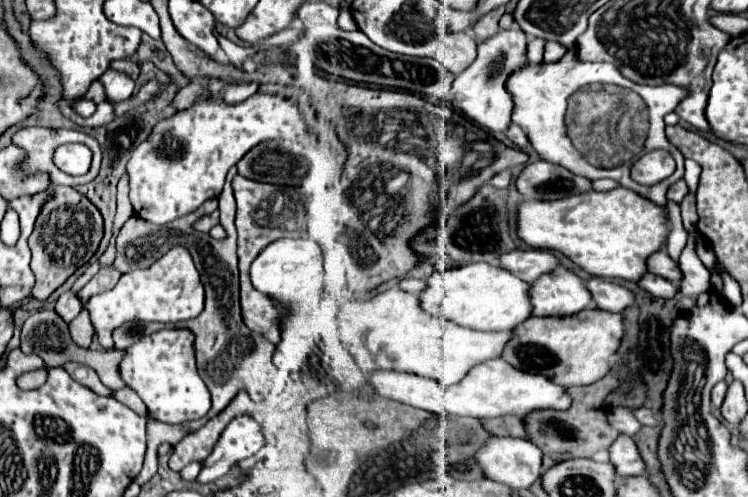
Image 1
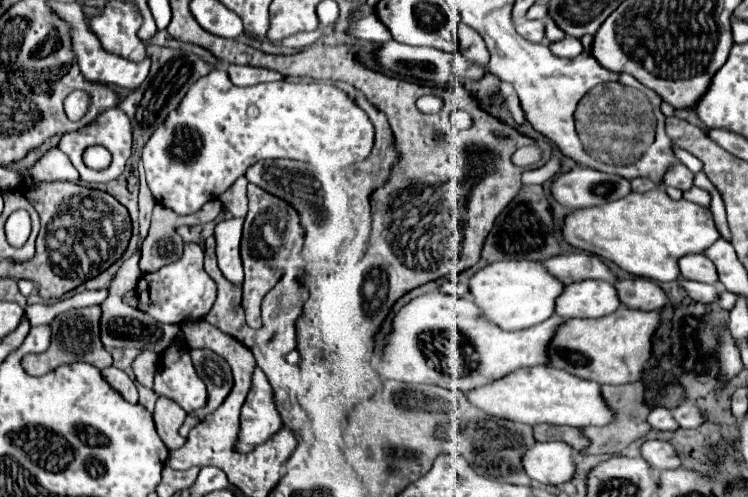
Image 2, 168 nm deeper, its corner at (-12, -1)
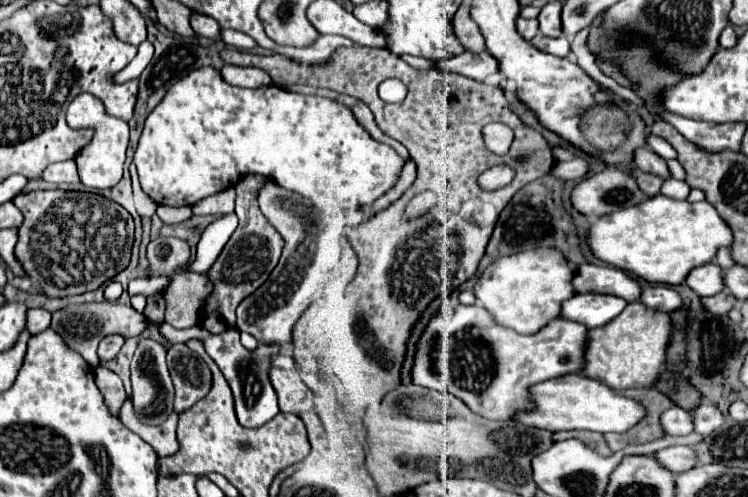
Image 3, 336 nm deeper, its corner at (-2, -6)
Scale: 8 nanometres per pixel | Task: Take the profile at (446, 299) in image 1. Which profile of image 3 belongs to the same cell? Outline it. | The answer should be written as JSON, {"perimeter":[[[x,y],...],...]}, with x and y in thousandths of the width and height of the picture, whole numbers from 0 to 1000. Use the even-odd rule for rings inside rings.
{"perimeter":[[[711,501],[709,509],[671,517],[650,537],[634,573],[634,594],[666,654],[687,662],[690,670],[711,674],[735,642],[746,638],[749,610],[767,594],[762,573],[765,553],[767,545],[754,525],[754,517],[746,513],[746,505]]]}

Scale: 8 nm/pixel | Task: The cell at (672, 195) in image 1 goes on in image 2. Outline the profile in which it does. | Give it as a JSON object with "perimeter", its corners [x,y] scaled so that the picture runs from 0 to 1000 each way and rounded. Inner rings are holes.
{"perimeter":[[[904,326],[904,330],[888,350],[885,370],[888,370],[888,374],[901,374],[901,378],[909,378],[909,382],[920,382],[920,378],[925,374],[925,358],[928,358],[928,350],[925,350],[920,338],[914,338],[914,330]]]}

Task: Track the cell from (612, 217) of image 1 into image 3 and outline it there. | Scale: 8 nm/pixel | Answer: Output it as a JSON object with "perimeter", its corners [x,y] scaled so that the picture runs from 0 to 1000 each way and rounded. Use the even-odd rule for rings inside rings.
{"perimeter":[[[877,392],[789,449],[783,489],[794,517],[824,541],[845,549],[866,569],[906,573],[917,561],[922,541],[952,525],[960,497],[976,497],[979,465],[947,404],[920,408]]]}

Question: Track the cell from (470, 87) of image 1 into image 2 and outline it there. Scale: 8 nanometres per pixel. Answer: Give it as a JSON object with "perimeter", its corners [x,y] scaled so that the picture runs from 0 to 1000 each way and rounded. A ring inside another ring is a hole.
{"perimeter":[[[698,40],[693,48],[693,68],[698,68],[709,85],[727,80],[727,44],[725,40]]]}

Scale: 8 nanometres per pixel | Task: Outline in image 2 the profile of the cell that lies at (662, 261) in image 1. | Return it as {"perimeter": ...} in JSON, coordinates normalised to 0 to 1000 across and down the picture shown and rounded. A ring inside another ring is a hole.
{"perimeter":[[[941,511],[914,515],[914,519],[909,519],[906,535],[909,535],[909,547],[917,563],[930,563],[930,567],[944,567],[944,571],[960,567],[957,535]]]}

